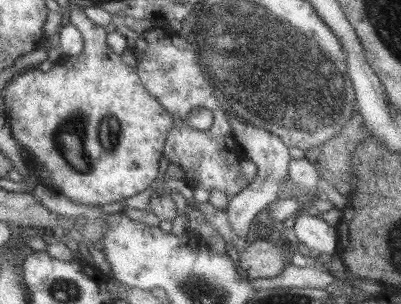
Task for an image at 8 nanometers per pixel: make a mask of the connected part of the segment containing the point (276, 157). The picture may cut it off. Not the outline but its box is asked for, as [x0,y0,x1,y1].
[226,117,291,240]

